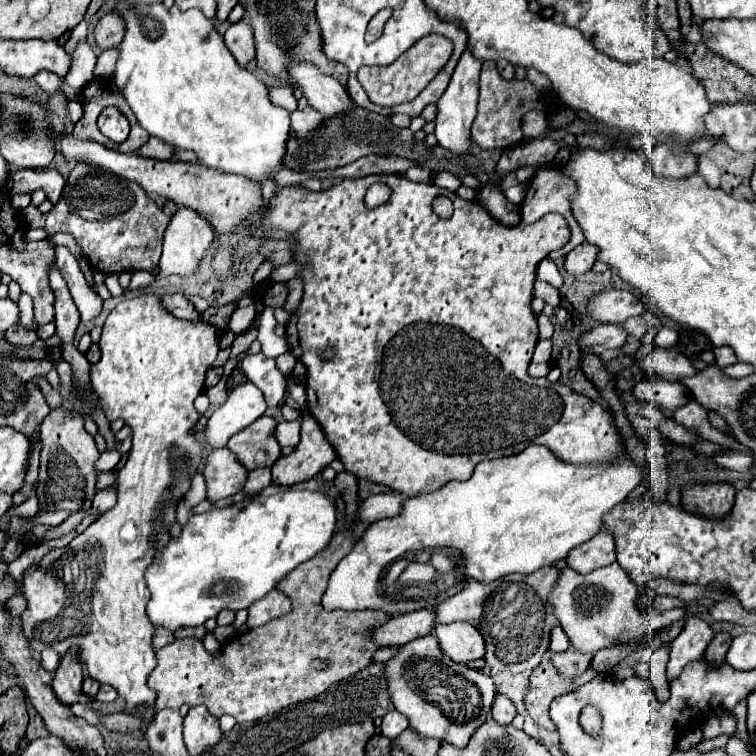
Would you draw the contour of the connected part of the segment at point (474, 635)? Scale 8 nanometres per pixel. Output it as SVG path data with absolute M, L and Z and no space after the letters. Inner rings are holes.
M458 621L450 625L438 625L434 635L442 653L446 653L452 661L468 663L484 657L484 639L470 623Z

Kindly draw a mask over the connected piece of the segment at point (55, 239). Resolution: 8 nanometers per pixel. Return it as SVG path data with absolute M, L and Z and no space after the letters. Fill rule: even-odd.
M56 233L56 235L48 235L46 239L48 239L52 245L66 245L78 259L82 259L82 251L80 251L80 247L76 245L76 241L74 241L72 235L68 235L68 233Z

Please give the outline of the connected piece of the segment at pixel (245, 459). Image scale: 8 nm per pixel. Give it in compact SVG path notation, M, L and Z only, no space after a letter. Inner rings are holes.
M260 417L252 425L248 425L246 429L238 431L228 441L228 449L238 457L238 461L248 471L254 471L258 467L272 467L274 461L280 457L280 447L278 447L278 441L274 437L274 427L276 427L276 419ZM258 449L264 449L268 453L268 461L264 465L260 465L254 459Z

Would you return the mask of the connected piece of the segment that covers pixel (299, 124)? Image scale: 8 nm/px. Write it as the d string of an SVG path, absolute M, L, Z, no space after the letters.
M296 109L290 113L290 121L292 121L292 131L298 135L306 135L308 131L316 129L322 123L322 113L318 113L316 109Z

